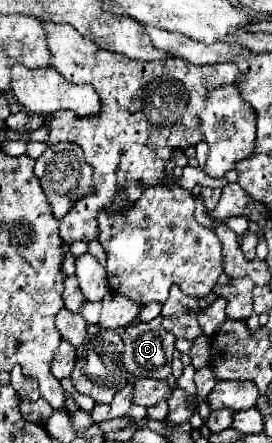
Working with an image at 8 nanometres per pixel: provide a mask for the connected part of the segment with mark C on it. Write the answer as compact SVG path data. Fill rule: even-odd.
M155 317L153 321L133 321L121 335L125 351L125 367L135 377L147 377L147 379L167 379L171 375L171 353L175 337L173 333L167 333L161 327L161 317Z

